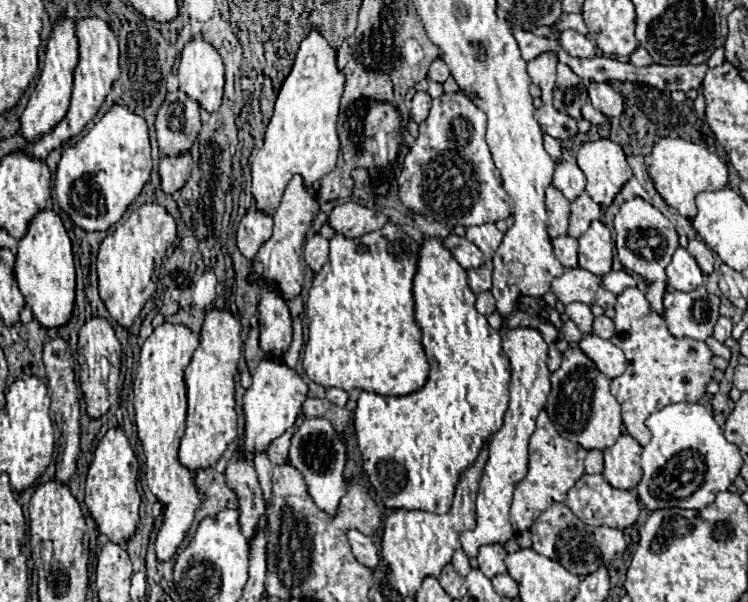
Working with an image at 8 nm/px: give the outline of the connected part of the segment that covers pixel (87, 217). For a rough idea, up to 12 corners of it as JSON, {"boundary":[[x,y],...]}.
{"boundary":[[116,103],[62,153],[56,199],[84,231],[148,183],[144,117]]}

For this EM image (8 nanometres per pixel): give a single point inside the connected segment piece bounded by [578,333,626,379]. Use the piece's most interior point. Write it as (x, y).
(609, 359)

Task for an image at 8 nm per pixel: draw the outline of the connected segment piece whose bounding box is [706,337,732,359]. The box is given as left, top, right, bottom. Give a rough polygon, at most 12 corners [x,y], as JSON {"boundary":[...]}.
{"boundary":[[714,337],[706,339],[706,345],[724,359],[732,353],[724,343],[718,343]]}

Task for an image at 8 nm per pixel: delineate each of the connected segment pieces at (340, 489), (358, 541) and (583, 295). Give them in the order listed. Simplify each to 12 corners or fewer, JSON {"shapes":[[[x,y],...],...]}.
{"shapes":[[[304,419],[290,463],[334,515],[346,447],[326,419]],[[348,531],[354,557],[362,565],[380,569],[378,549],[360,531]],[[582,267],[552,281],[564,305],[594,305],[600,279]]]}

